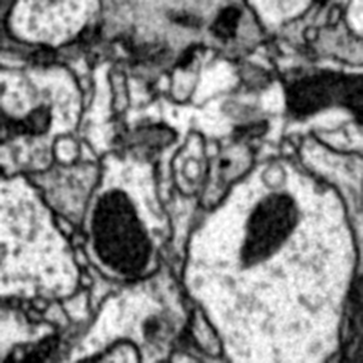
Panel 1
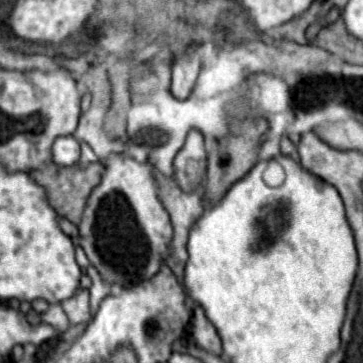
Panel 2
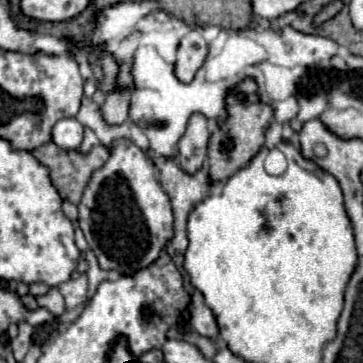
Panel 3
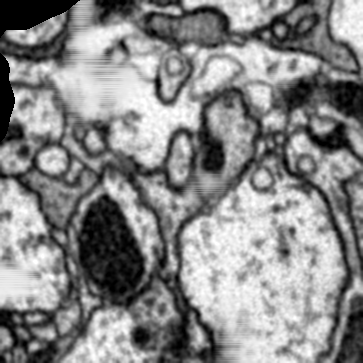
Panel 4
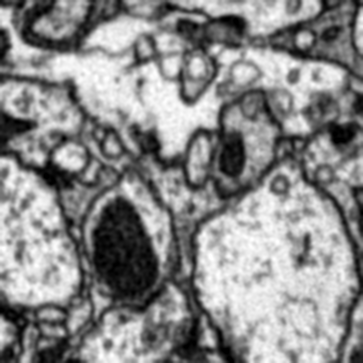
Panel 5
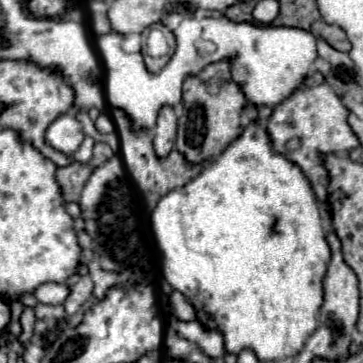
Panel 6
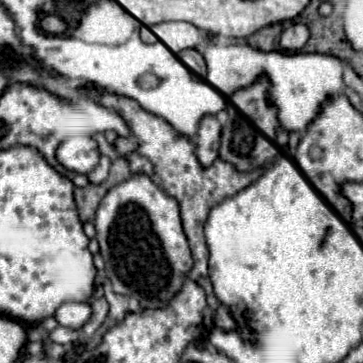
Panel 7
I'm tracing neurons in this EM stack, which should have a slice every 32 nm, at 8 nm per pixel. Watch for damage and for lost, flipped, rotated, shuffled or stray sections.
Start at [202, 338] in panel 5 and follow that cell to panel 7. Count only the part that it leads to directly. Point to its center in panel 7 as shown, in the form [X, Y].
[223, 317]

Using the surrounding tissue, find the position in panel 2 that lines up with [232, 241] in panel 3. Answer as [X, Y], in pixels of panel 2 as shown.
[233, 253]

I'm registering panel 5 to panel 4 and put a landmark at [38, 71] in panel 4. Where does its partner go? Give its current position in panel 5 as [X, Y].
[61, 66]

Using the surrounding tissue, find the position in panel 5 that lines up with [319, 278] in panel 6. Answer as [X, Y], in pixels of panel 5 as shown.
[348, 310]

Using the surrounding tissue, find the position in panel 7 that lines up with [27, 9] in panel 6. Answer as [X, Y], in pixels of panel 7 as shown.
[36, 28]

